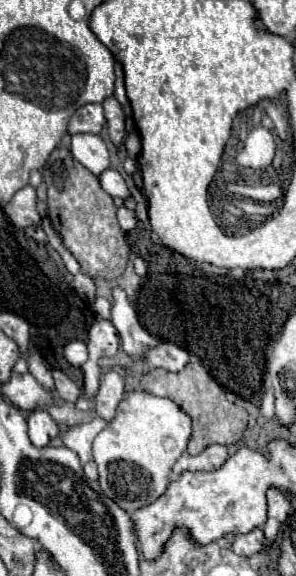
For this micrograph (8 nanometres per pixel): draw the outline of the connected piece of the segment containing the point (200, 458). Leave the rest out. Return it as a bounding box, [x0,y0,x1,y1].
[172,444,230,474]

